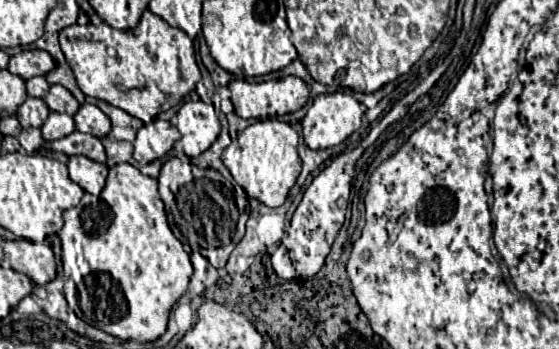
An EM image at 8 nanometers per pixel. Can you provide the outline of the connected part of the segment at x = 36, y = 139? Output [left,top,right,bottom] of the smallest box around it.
[18,128,44,152]

